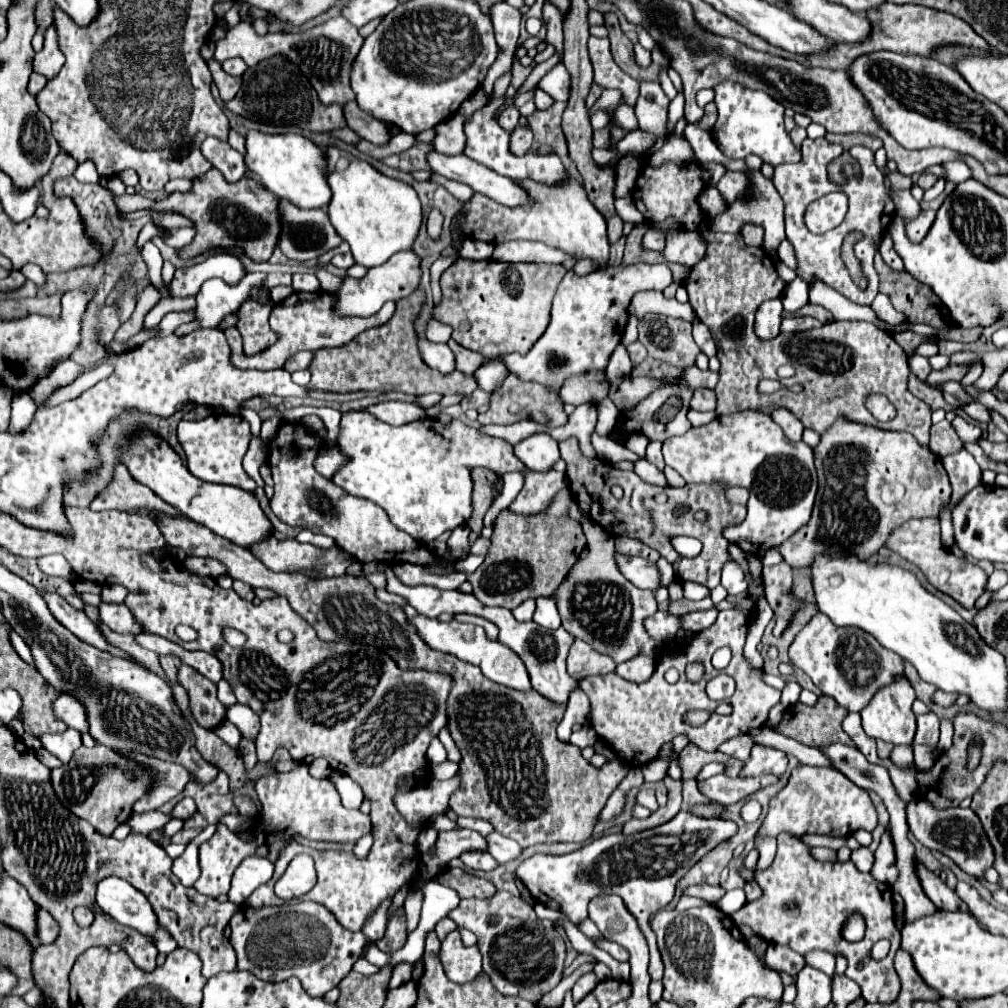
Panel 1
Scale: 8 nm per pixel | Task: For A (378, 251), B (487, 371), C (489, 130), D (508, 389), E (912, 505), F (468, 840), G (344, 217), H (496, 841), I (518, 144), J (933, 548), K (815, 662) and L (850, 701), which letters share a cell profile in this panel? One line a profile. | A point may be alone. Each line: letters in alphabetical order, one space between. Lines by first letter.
A G
B
C
D
E
F
H
I
J
K L

